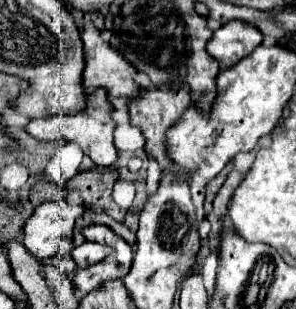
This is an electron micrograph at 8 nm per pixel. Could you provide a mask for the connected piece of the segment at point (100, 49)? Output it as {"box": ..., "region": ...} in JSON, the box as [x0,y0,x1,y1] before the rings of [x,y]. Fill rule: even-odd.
{"box":[80,22,138,108],"region":[[[92,22],[84,24],[80,30],[80,38],[84,44],[84,74],[82,74],[82,86],[84,88],[104,88],[106,96],[112,104],[112,108],[126,108],[128,102],[138,94],[138,86],[134,84],[134,74],[136,68],[130,66],[118,50],[114,50],[108,42],[100,38],[100,32],[94,28]]]}

